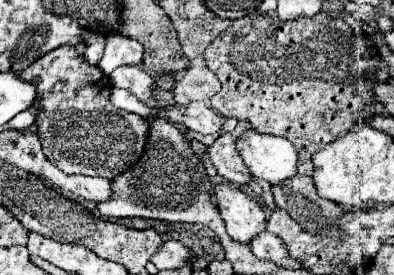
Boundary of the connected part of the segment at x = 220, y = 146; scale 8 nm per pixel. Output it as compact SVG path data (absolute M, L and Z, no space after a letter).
M240 120L232 132L222 134L216 142L208 147L208 156L214 164L214 168L218 170L218 174L238 186L248 184L252 178L248 166L240 154L234 150L234 142L240 140L248 130L252 130L252 126L248 122Z

